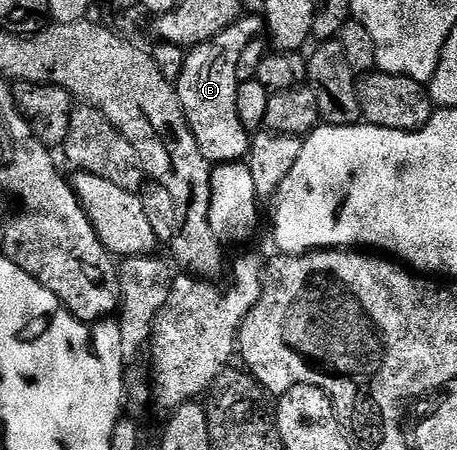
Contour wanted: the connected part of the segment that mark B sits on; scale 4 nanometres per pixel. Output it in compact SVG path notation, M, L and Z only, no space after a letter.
M242 26L225 28L215 40L209 40L207 44L198 45L202 52L195 48L189 49L184 58L189 60L190 64L181 61L180 68L186 71L186 76L180 72L177 73L176 87L180 102L186 100L186 107L183 108L186 115L188 126L200 146L200 154L210 161L211 165L231 164L234 161L245 161L250 154L251 133L246 131L246 127L240 122L240 114L236 110L236 98L238 97L238 85L240 75L238 76L238 59L242 56L242 43L246 40L246 32Z

